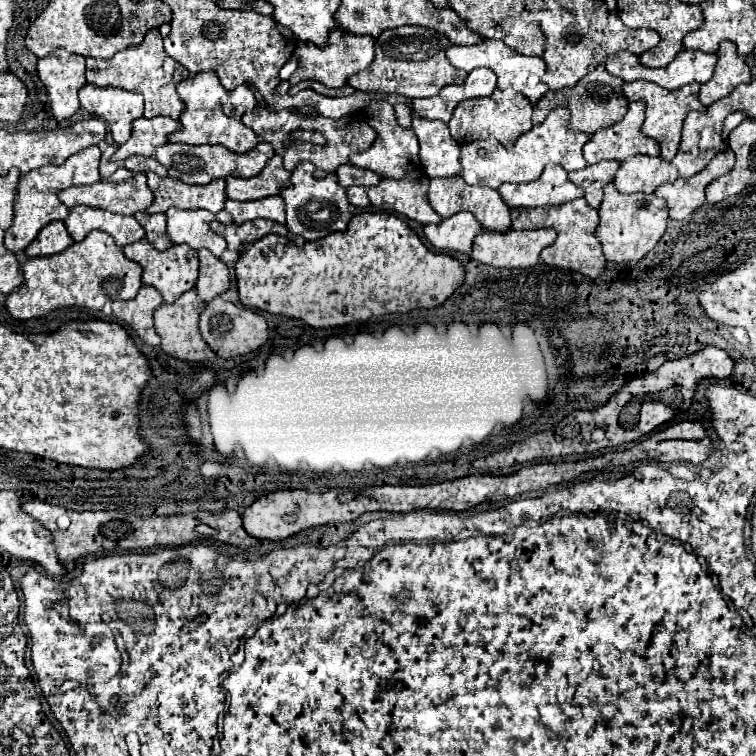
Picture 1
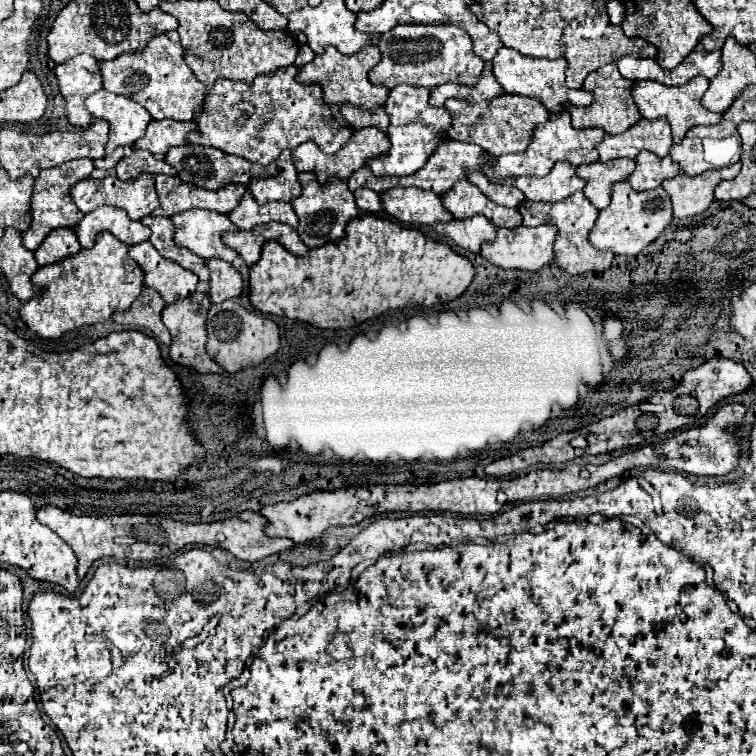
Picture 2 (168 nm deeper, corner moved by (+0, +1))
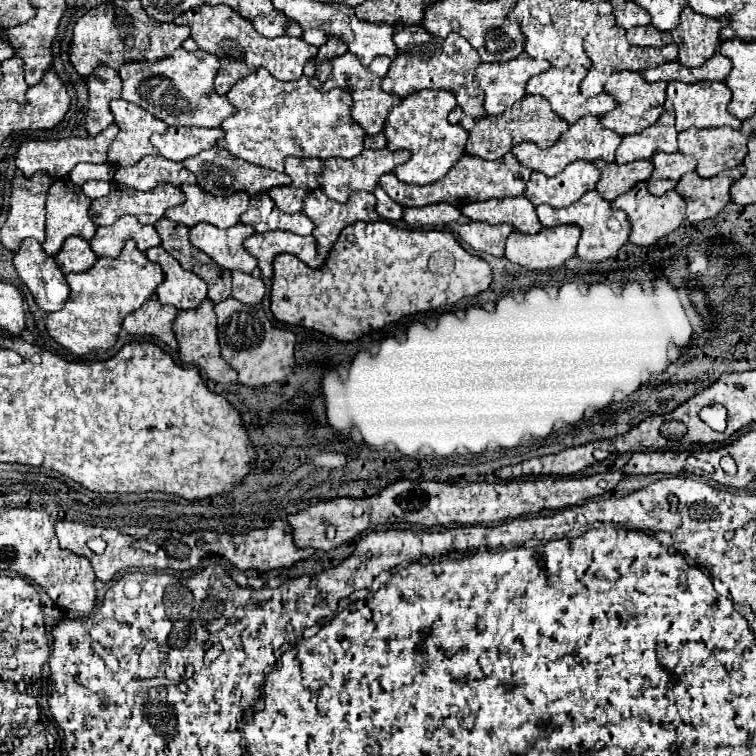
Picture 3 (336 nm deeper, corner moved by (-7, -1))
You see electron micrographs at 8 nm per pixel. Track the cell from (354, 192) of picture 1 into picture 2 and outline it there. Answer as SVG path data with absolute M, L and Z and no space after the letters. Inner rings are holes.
M360 188L354 192L356 196L356 204L360 210L366 210L370 214L378 214L382 212L382 202L380 202L380 194L372 192L370 188Z

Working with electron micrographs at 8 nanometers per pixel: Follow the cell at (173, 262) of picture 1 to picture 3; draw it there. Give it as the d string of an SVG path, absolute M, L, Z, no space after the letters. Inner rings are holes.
M161 246L147 250L145 256L151 262L157 262L163 270L165 280L157 288L157 300L161 304L175 306L177 310L187 310L197 308L207 296L207 284L193 272L183 270L181 264L173 256L163 252Z

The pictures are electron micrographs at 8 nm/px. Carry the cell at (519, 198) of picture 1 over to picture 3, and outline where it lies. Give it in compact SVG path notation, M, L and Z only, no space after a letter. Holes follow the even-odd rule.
M575 160L561 174L547 178L539 172L533 172L525 196L537 204L549 204L553 208L567 208L577 202L585 192L595 190L599 180L599 170L591 162Z

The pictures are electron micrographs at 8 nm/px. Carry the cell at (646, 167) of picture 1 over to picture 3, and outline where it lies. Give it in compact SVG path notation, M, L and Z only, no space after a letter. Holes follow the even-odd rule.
M655 152L653 164L655 164L655 170L647 180L647 188L651 194L657 194L657 196L675 188L683 174L689 174L695 170L695 160L691 156L683 156L681 152L675 152L675 154Z

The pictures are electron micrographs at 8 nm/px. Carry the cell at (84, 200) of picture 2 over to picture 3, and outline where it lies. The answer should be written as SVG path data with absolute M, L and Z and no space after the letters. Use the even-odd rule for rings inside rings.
M113 184L111 192L103 198L95 198L91 202L91 208L89 208L89 216L91 220L97 224L97 226L105 226L105 224L113 224L119 216L123 214L131 214L131 216L137 216L141 220L141 224L155 224L159 218L165 216L165 210L167 208L173 208L177 206L179 202L183 202L183 192L181 188L173 186L173 184L157 184L153 190L147 190L147 192L139 192L139 190L133 190L133 188L127 188L127 186L119 186L119 184Z

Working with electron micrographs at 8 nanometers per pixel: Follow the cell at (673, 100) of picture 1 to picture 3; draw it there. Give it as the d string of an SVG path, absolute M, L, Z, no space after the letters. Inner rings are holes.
M669 82L667 98L663 106L665 110L673 110L677 114L677 126L675 126L677 132L683 132L687 128L715 128L715 126L739 128L741 120L727 112L729 100L731 100L731 92L725 82L697 82L697 84Z

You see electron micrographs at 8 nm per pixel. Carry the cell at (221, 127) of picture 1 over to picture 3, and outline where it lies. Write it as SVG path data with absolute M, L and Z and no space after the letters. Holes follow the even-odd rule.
M259 68L257 72L241 78L227 92L227 98L237 108L237 114L223 120L221 130L225 132L225 136L217 142L217 146L251 164L283 172L283 162L287 156L309 156L319 160L353 158L359 156L363 150L363 128L359 128L359 122L355 122L349 114L351 96L341 88L321 92L309 84L309 78L305 74L295 82L279 82L265 68Z

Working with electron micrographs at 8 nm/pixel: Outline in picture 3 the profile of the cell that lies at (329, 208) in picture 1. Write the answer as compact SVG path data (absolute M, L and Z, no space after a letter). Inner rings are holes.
M313 190L305 198L303 212L313 220L313 238L317 240L317 254L327 258L329 250L337 242L341 230L357 220L369 222L369 214L375 210L375 196L369 192L355 192L347 202L339 204L325 196L323 190Z

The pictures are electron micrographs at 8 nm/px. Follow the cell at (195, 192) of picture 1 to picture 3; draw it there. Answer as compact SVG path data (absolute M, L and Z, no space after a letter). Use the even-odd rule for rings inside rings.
M183 184L181 190L185 194L185 202L168 209L165 217L185 226L197 222L211 222L217 228L231 228L239 222L239 216L247 210L249 204L247 192L235 192L231 196L213 196L197 184Z

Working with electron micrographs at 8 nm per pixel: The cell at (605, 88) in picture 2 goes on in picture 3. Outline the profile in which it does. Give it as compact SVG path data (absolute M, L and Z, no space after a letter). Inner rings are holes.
M633 70L613 72L609 78L611 80L605 84L605 94L613 96L617 106L611 112L607 112L605 116L601 116L601 124L605 128L611 128L617 134L625 136L625 134L637 134L637 132L645 130L647 126L657 122L657 118L663 112L663 100L665 100L665 86L667 84L663 84L663 82L649 84L639 76L639 72L633 72Z

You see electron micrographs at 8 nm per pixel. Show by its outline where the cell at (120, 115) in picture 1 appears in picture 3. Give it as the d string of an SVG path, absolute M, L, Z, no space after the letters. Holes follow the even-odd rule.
M111 100L111 114L119 126L117 138L111 142L107 160L115 166L137 164L147 154L157 154L149 138L155 132L165 132L167 124L151 116L147 110L127 100Z

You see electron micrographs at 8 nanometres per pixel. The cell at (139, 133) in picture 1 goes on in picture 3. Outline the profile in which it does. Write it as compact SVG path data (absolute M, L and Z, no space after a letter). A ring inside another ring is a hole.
M171 126L165 134L151 136L151 144L159 150L161 156L173 162L181 162L189 156L199 154L201 150L213 148L215 142L223 136L221 128L189 128L189 126Z

